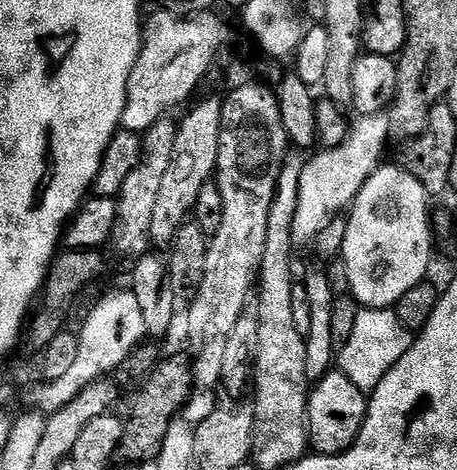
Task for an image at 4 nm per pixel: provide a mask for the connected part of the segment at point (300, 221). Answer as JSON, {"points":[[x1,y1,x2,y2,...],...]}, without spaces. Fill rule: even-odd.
{"points":[[368,114,357,119,359,122,353,123,352,129,342,144,338,147,323,149,315,153,309,163,303,165,300,172,300,192,298,193,298,203,296,204,296,216,292,220,292,232,290,237,293,245,309,247,317,238,319,232,326,227,332,219,339,217,353,203,354,198,364,188,364,184,370,179,370,175,383,165,384,158,382,153,386,150,386,142,390,138,390,120,389,117,382,114]]}

